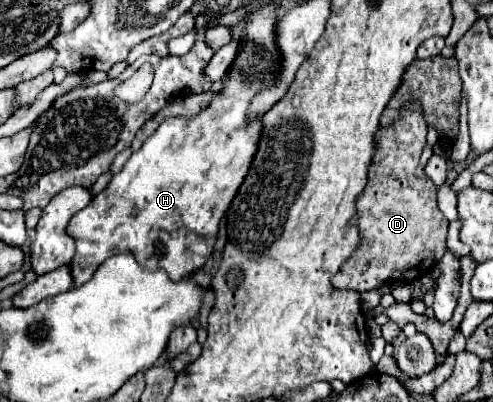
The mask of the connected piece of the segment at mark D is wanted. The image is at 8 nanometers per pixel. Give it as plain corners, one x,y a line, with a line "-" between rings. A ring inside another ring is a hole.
415,104
409,108
403,108
403,114
393,126
379,130
377,134
379,150
369,170
369,182
363,194
357,198
361,246
343,264
343,268
331,278
335,288
367,292
367,290
379,288
381,284
413,282
427,276
431,268
439,262
439,258
443,258
449,222
437,206
437,186
431,182
431,178
425,174
423,166
419,164
419,156
425,148
425,136
427,136
427,122
423,120
421,108

